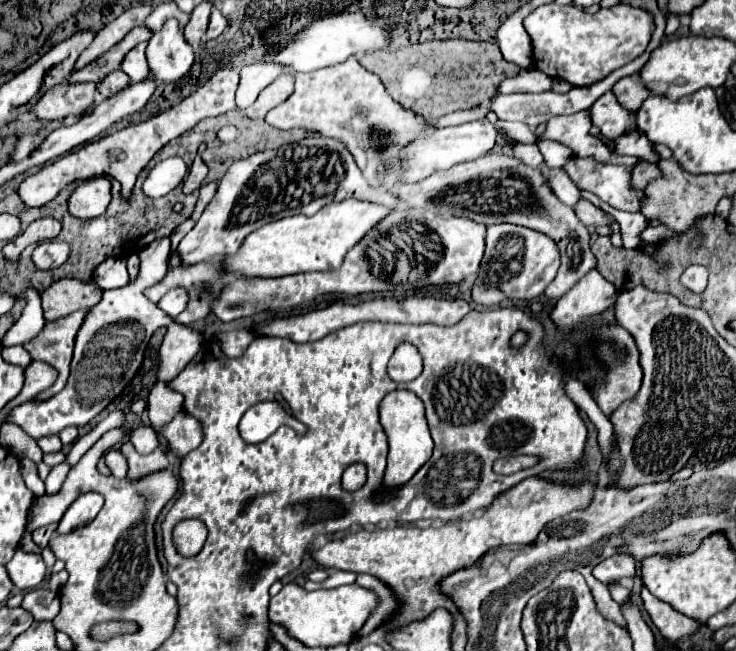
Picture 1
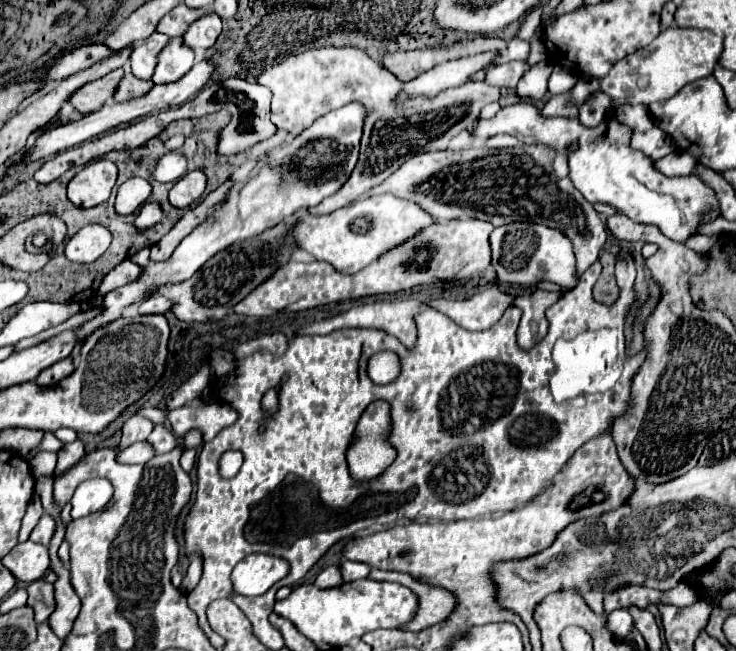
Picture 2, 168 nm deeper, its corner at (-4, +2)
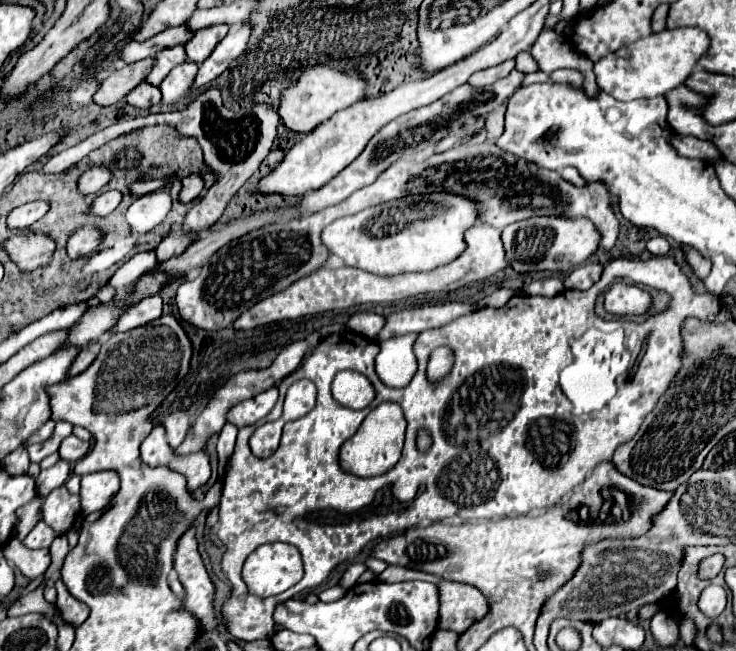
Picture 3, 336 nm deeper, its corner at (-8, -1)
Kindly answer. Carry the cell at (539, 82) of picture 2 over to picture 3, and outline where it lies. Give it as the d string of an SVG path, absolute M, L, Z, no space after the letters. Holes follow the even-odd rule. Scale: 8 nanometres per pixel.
M521 52L517 58L515 58L515 62L517 62L517 70L519 72L525 72L525 74L531 74L531 72L537 72L539 70L539 64L535 62L535 58L531 56L531 52Z

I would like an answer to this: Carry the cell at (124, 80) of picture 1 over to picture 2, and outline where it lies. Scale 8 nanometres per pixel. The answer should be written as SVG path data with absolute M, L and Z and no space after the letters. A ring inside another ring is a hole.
M131 69L125 71L125 77L121 79L117 91L115 91L115 101L129 101L129 99L137 99L137 97L143 97L145 93L149 93L153 87L151 81L143 81L143 79L137 79Z

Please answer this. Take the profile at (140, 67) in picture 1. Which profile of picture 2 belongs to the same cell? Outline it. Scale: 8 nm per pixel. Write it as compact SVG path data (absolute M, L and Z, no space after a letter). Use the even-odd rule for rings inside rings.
M153 33L145 41L137 43L131 53L131 69L133 75L139 79L151 79L155 65L157 65L157 55L163 51L165 43L169 43L169 35L163 33Z

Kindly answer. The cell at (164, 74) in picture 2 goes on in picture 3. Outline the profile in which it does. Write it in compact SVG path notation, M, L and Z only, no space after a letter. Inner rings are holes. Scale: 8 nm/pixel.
M185 60L179 66L175 66L165 76L165 80L159 84L159 90L163 94L163 102L169 104L169 102L175 102L175 100L187 96L189 94L189 86L191 86L195 74L197 74L197 64L193 64L189 60Z

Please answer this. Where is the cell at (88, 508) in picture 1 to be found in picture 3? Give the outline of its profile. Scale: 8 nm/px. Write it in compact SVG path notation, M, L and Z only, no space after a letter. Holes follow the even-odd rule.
M111 470L97 474L87 474L81 478L81 512L87 516L91 512L103 510L113 496L119 492L119 478Z

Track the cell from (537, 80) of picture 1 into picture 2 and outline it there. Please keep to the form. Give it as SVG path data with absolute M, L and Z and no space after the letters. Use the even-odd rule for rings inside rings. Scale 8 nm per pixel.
M507 61L487 67L485 71L485 83L497 85L497 87L517 87L517 81L527 71L525 61Z

